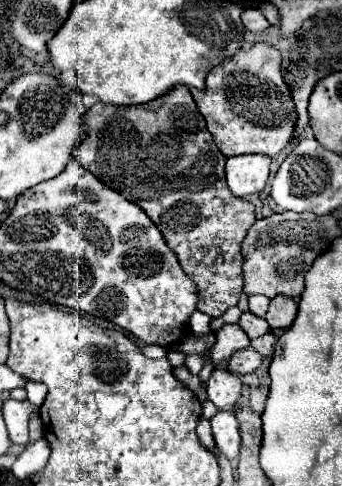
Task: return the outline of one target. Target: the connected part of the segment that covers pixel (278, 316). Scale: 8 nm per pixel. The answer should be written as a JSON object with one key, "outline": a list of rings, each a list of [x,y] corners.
{"outline":[[[277,295],[271,299],[271,305],[269,305],[269,311],[265,315],[267,323],[271,325],[271,329],[281,329],[285,331],[293,321],[295,321],[295,315],[297,315],[297,303],[293,297],[287,297],[287,295]]]}

